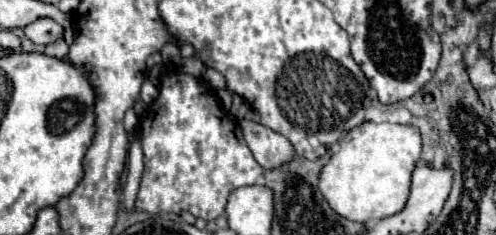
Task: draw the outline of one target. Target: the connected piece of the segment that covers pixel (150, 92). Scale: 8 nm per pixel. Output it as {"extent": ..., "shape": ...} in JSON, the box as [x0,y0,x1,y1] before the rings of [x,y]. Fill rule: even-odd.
{"extent":[140,79,158,105],"shape":[[[146,79],[146,81],[144,81],[140,97],[142,97],[142,101],[144,101],[146,105],[150,105],[150,103],[158,97],[158,87],[156,87],[156,81],[154,81],[154,79]]]}

